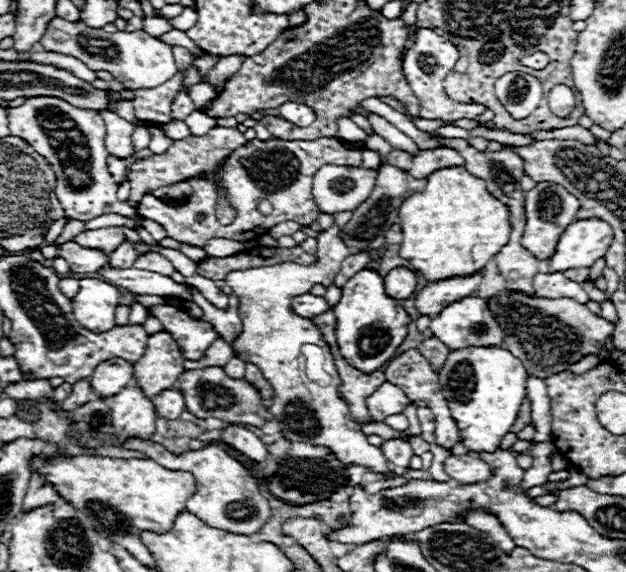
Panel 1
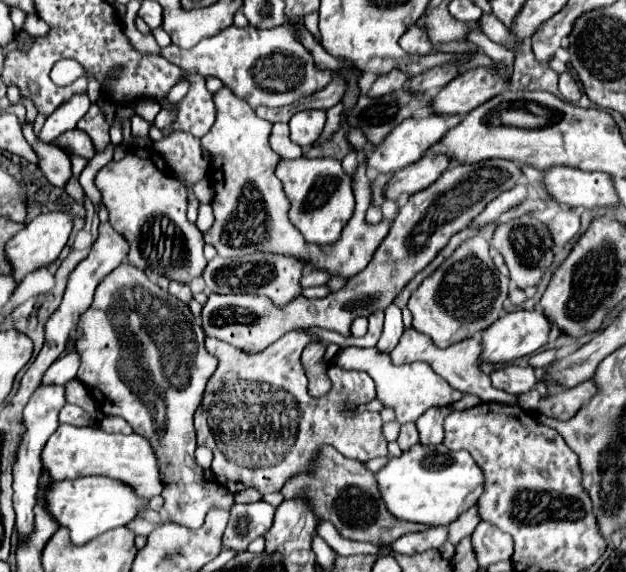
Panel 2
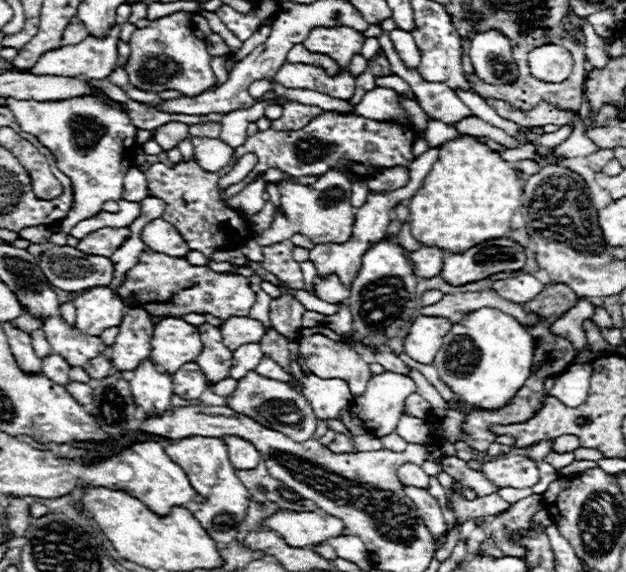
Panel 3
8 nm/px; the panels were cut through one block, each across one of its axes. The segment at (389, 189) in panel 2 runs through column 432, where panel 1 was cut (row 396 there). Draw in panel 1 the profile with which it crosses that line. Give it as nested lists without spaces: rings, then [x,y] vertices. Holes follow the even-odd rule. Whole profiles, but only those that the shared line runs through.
[[[174,388],[156,394],[152,398],[152,404],[156,406],[156,414],[160,418],[178,418],[186,410],[184,396],[178,390],[174,390]]]

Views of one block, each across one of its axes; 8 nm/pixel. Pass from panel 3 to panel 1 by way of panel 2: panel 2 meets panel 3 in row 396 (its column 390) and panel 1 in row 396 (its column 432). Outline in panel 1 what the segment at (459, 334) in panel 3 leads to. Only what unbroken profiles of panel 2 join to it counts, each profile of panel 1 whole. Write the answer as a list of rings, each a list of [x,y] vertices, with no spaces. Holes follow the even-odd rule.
[[[468,346],[448,354],[440,372],[440,386],[450,402],[450,414],[460,430],[462,444],[470,452],[492,452],[500,448],[500,440],[510,432],[526,396],[526,380],[528,372],[522,362],[504,348]]]

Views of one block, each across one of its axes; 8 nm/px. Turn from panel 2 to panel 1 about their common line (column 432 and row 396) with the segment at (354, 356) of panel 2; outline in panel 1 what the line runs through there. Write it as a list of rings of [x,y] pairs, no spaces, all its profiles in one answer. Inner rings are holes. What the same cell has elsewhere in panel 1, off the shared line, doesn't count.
[[[384,382],[370,398],[368,398],[368,410],[374,422],[382,422],[386,416],[400,414],[410,404],[408,396],[394,384]]]

